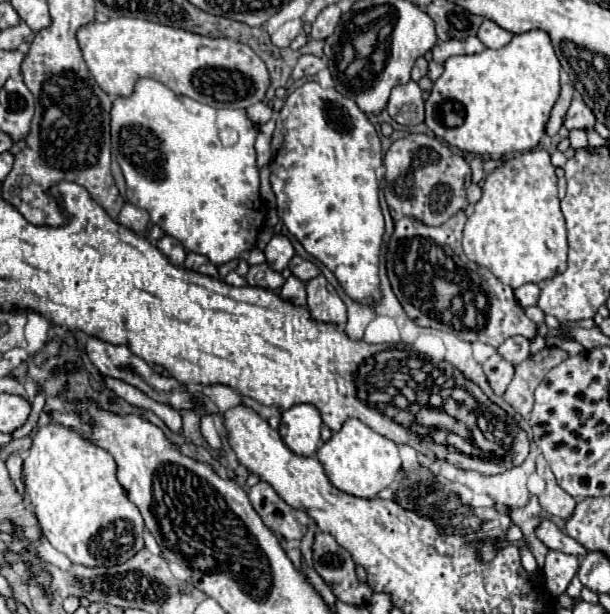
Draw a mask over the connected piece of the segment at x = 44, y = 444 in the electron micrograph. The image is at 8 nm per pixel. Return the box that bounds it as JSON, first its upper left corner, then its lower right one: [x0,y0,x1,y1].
[23,423,143,565]

